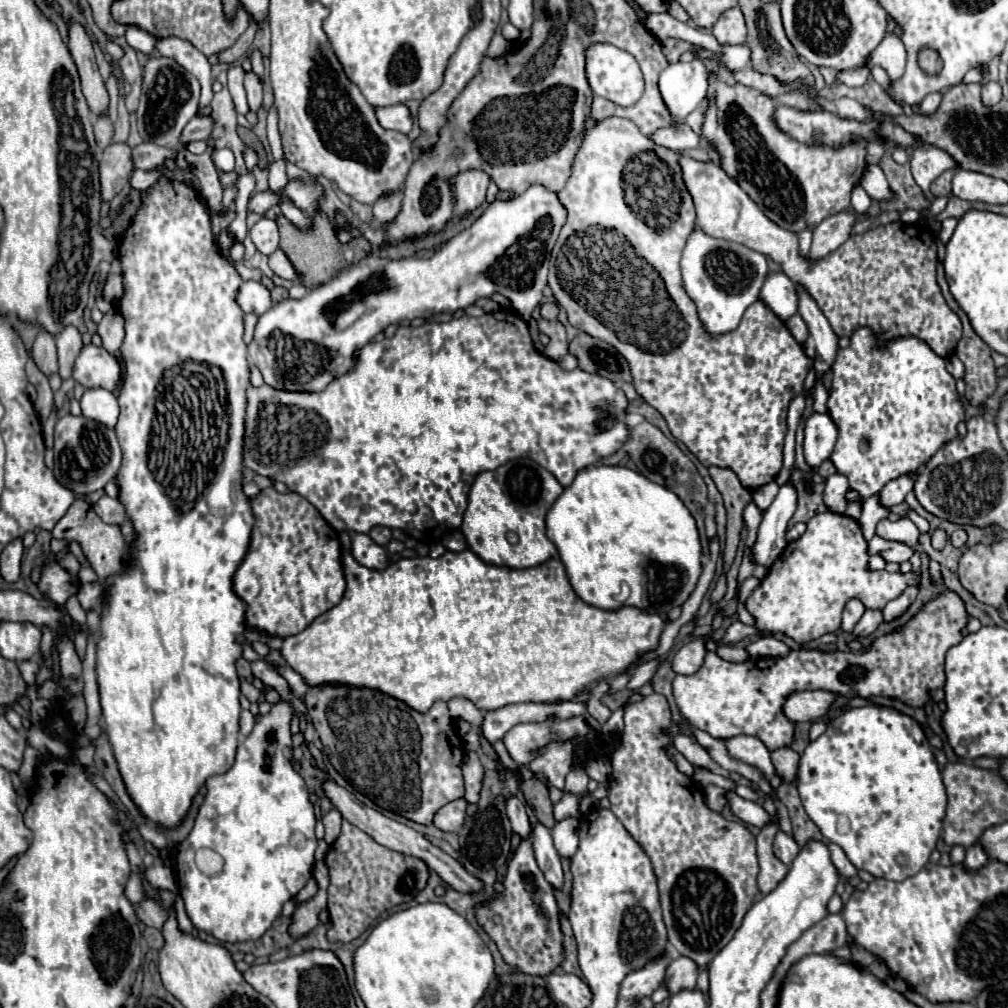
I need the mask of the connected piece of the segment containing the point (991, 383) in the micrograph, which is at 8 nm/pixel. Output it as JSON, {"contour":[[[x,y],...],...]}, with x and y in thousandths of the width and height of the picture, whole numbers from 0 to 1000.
{"contour":[[[931,260],[931,282],[935,286],[935,292],[940,300],[940,304],[952,313],[954,323],[956,323],[954,337],[948,343],[948,353],[954,357],[954,361],[958,365],[958,369],[956,369],[958,395],[962,397],[962,401],[976,401],[976,397],[988,387],[988,365],[986,365],[986,359],[982,353],[982,345],[964,327],[964,321],[962,321],[958,310],[950,304],[950,300],[942,292],[935,260]]]}

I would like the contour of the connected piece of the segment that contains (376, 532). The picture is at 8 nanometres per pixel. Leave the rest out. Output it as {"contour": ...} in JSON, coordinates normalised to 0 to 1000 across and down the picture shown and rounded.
{"contour":[[[373,522],[371,526],[367,526],[367,534],[377,540],[377,542],[383,542],[387,538],[387,524],[379,524],[379,522]]]}

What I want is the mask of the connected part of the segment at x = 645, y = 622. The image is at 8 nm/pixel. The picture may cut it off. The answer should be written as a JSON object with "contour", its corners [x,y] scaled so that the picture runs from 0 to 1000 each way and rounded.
{"contour":[[[458,546],[458,548],[442,548],[437,554],[401,554],[395,556],[393,560],[387,560],[383,565],[367,565],[361,563],[351,556],[347,548],[339,550],[339,562],[343,569],[343,589],[339,597],[331,603],[327,603],[323,609],[315,611],[312,619],[308,619],[302,627],[288,631],[280,639],[280,653],[284,659],[296,667],[304,681],[345,681],[345,683],[367,683],[367,685],[377,685],[407,702],[415,704],[417,708],[423,708],[433,694],[448,694],[448,692],[462,692],[470,700],[474,700],[480,706],[494,704],[502,698],[510,696],[558,696],[558,694],[567,694],[579,681],[583,681],[589,675],[605,673],[607,669],[615,669],[623,663],[627,663],[633,653],[649,645],[653,641],[653,633],[661,621],[661,617],[653,609],[637,609],[633,603],[627,601],[617,601],[615,605],[603,607],[595,605],[591,601],[581,599],[577,593],[571,591],[567,585],[563,573],[560,571],[560,562],[554,554],[548,554],[536,562],[522,563],[522,565],[504,565],[504,563],[494,563],[494,562],[484,562],[478,558],[468,546]]]}

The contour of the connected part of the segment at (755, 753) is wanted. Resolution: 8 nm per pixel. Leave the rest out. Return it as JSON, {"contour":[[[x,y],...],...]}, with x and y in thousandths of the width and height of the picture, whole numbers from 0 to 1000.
{"contour":[[[728,730],[720,734],[720,742],[724,750],[742,756],[750,760],[762,774],[770,770],[766,754],[764,754],[764,744],[758,740],[758,736],[750,730]]]}

